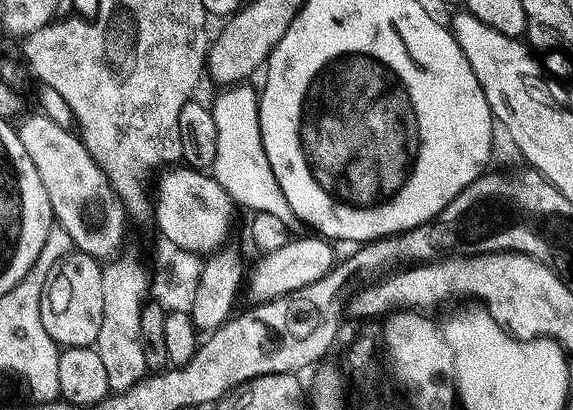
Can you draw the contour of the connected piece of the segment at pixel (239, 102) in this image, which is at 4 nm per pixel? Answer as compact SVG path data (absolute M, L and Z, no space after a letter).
M235 85L224 91L227 92L213 103L217 121L217 161L213 178L240 208L248 207L255 215L277 217L285 221L287 227L298 228L299 219L293 209L289 209L289 201L285 201L285 193L281 193L281 185L277 185L277 177L265 153L259 120L260 92L256 88L254 91L251 85Z

